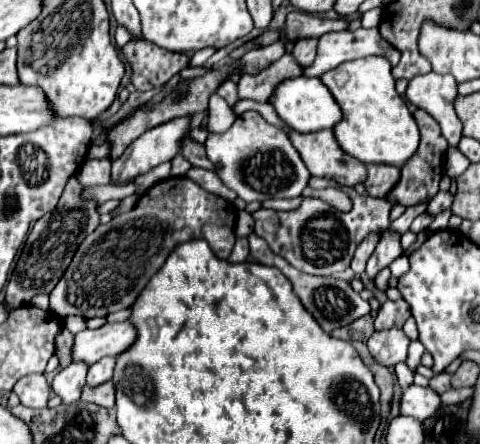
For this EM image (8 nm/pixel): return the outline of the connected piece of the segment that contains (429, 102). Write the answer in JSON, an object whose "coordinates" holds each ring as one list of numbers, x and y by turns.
{"coordinates":[[433,71,427,75,417,75,409,81,405,95,415,107,425,109,435,117,435,121,439,121,439,127,449,145,459,143,461,121,453,109,453,101,457,97,457,81,453,77]]}

